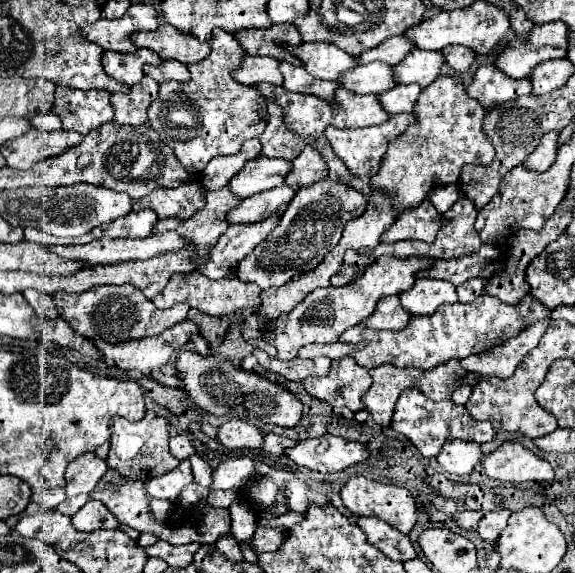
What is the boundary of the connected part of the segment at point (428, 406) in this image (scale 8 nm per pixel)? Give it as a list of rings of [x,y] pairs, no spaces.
[[[408,389],[400,395],[394,417],[392,417],[392,429],[406,435],[424,457],[436,457],[440,447],[444,445],[444,441],[460,439],[460,441],[472,441],[472,443],[484,445],[484,443],[492,441],[492,437],[496,435],[488,421],[484,421],[484,423],[474,421],[468,415],[468,411],[464,409],[464,405],[456,405],[450,399],[432,401],[422,391],[416,391],[416,389]]]

